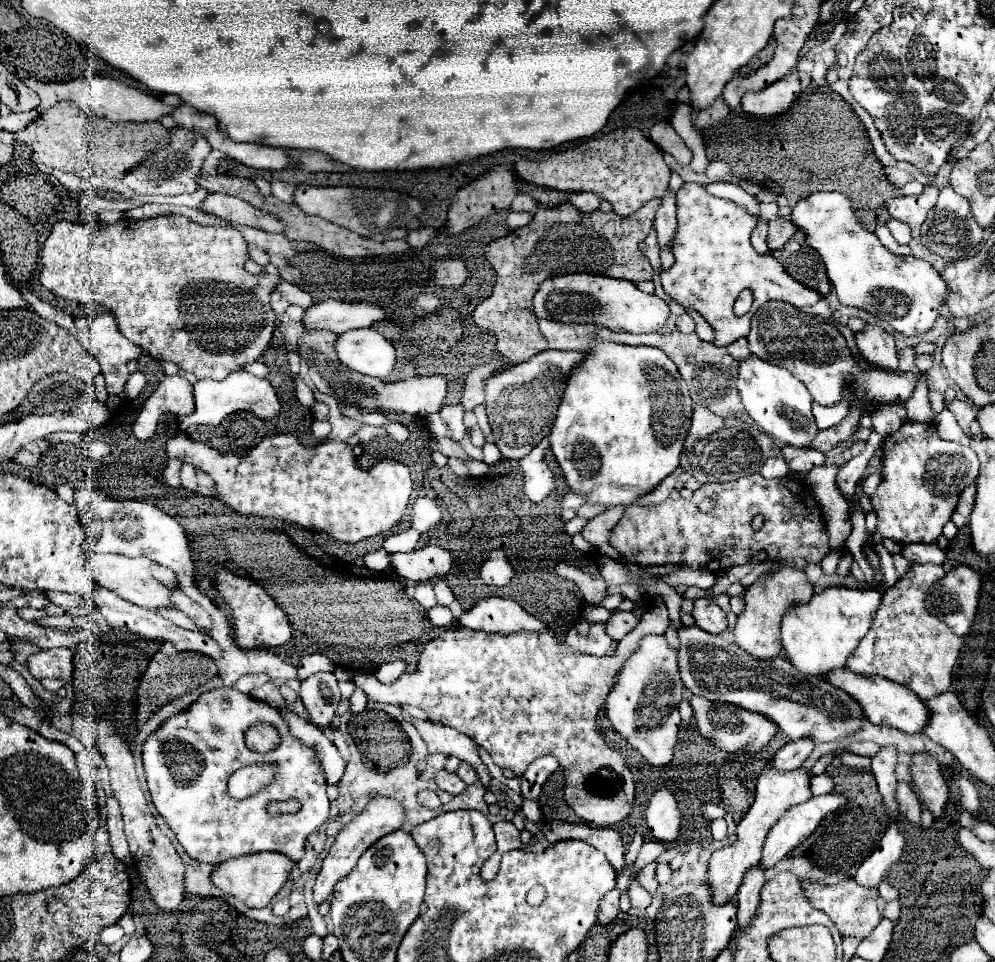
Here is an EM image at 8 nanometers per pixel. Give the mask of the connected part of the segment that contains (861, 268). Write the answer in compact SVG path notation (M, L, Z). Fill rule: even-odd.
M838 192L812 194L794 206L790 220L806 234L806 244L820 254L842 306L862 308L878 320L890 322L894 330L906 336L932 328L938 318L938 306L948 292L946 282L926 260L888 252L874 232L860 226L850 198Z

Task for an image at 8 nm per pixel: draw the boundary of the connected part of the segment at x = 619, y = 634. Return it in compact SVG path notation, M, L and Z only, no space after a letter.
M616 612L604 626L606 626L606 634L620 642L632 628L634 624L638 624L638 618L632 612Z

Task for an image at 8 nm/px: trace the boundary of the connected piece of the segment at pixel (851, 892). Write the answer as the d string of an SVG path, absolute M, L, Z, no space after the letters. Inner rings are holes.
M852 878L844 880L840 884L820 884L820 882L808 882L808 880L800 880L800 888L804 892L804 898L818 908L820 912L828 914L830 920L838 926L838 932L842 938L858 938L864 940L866 936L870 936L870 932L878 926L878 922L882 920L880 912L877 908L878 890L876 888L865 888L856 884Z

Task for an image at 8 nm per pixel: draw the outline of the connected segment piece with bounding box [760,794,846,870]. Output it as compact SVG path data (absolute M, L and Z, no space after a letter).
M824 794L792 806L768 832L760 860L764 870L772 868L788 852L792 852L798 844L802 844L830 812L838 810L844 804L846 804L844 796Z

